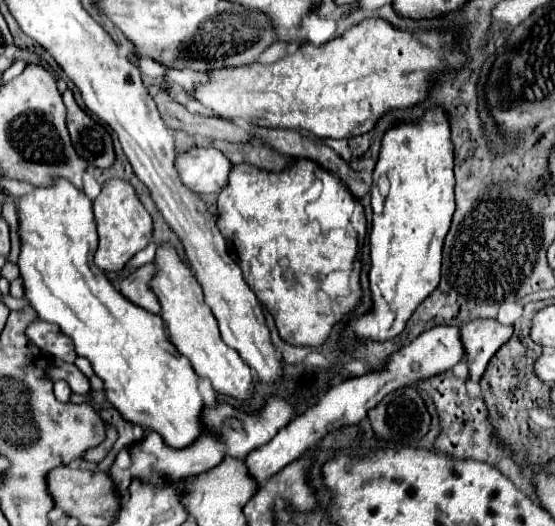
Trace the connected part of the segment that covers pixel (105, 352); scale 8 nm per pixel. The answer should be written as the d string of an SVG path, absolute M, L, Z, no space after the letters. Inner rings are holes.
M56 179L52 187L36 187L30 195L20 197L18 207L18 235L22 241L18 267L24 279L26 299L38 311L38 317L42 321L56 323L68 337L72 337L76 353L90 359L94 373L104 381L108 401L122 413L124 419L158 431L174 449L182 449L198 439L202 431L200 411L204 407L196 385L198 375L194 373L188 359L176 351L162 317L136 307L130 299L124 299L124 295L120 295L106 273L94 265L98 233L92 215L92 201L70 181Z

